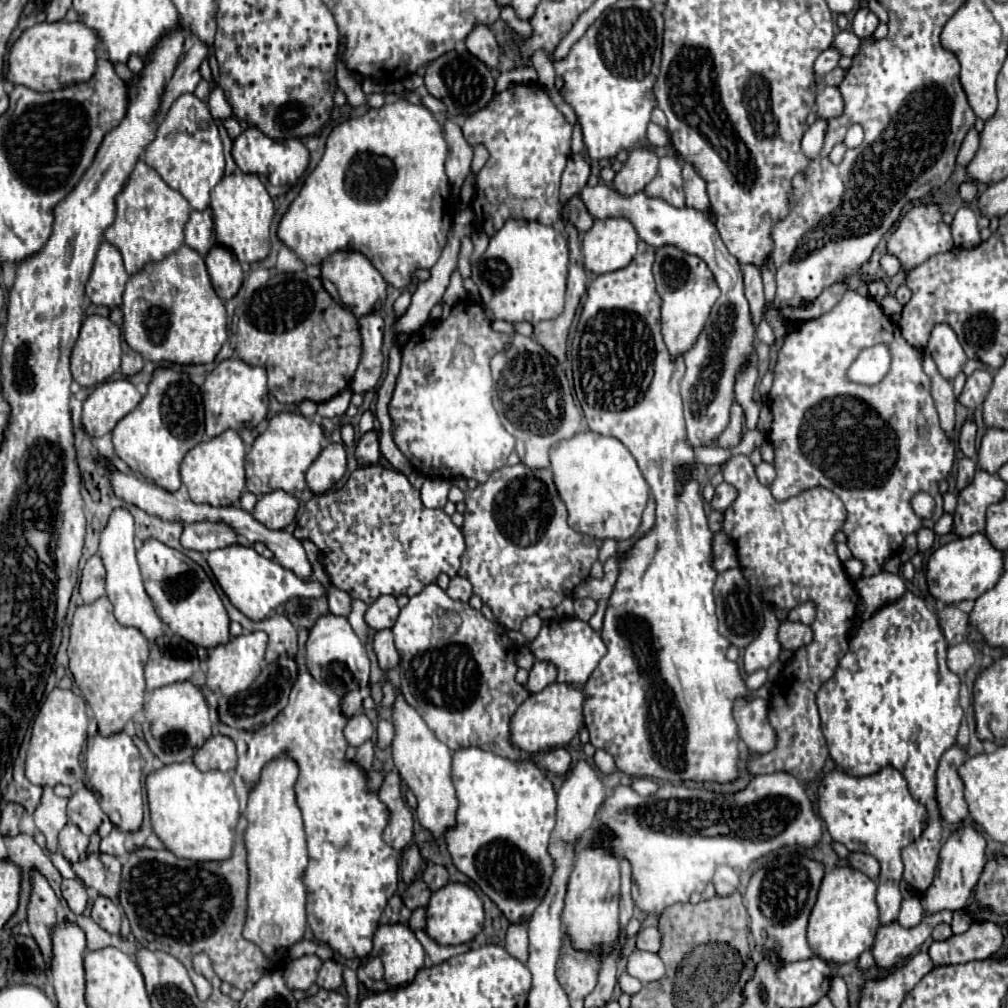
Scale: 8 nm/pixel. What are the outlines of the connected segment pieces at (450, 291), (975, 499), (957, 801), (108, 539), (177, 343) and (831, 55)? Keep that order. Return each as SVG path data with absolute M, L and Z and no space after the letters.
M455 271L455 273L451 275L451 283L449 283L443 299L445 299L450 306L455 305L457 301L465 300L465 287L463 287L463 279L461 279L459 271Z
M977 469L973 481L959 491L957 511L953 515L953 531L959 537L969 537L977 531L985 529L987 507L991 503L999 503L1005 497L1007 485L995 473L987 473Z
M955 743L943 753L937 769L937 789L935 789L937 805L949 829L961 827L965 817L969 817L967 801L963 797L965 785L957 773L957 769L965 763L965 759L967 759L967 747Z
M115 509L109 517L107 527L101 533L101 545L99 545L99 555L103 559L103 565L107 569L107 597L115 607L115 617L123 627L135 627L143 633L149 643L155 643L159 637L167 635L167 625L161 621L153 601L145 593L145 587L141 583L141 573L135 557L135 535L133 535L133 517L125 509Z
M181 245L175 253L165 257L161 263L147 263L145 269L133 275L123 295L123 335L127 345L137 351L145 361L169 361L177 365L201 365L213 363L215 355L227 341L227 313L223 301L213 291L203 257Z
M835 47L825 49L825 51L817 57L817 61L815 61L815 73L817 73L817 75L829 73L831 69L835 69L835 67L839 65L839 59L841 59L839 49L835 49Z

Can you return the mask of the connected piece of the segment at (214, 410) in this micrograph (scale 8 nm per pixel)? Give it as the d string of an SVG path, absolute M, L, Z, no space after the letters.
M241 359L221 361L205 379L203 387L203 407L205 407L205 429L207 437L217 437L227 429L253 429L259 421L265 419L269 407L267 391L267 373L261 367L249 367Z

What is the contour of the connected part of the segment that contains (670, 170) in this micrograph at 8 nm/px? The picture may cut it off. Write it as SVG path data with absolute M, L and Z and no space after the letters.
M661 157L659 159L659 171L655 179L645 187L647 197L659 197L675 207L685 207L683 199L683 179L681 179L681 167L675 161L675 157Z

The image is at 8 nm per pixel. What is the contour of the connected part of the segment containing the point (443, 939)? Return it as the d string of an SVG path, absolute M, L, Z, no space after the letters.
M447 883L443 889L431 895L427 905L427 935L439 945L461 945L475 939L483 927L483 903L477 893L463 883Z

